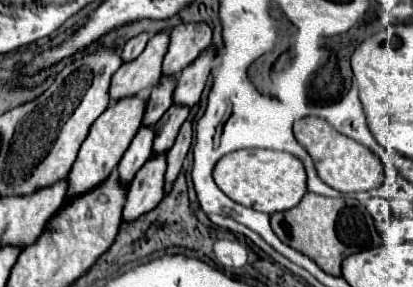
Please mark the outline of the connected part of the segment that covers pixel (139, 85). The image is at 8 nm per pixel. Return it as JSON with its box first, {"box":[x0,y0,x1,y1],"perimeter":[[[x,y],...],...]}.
{"box":[110,31,168,103],"perimeter":[[[168,31],[150,37],[142,55],[130,63],[124,63],[110,83],[110,101],[116,103],[124,97],[146,93],[162,77],[162,59],[168,49]]]}

